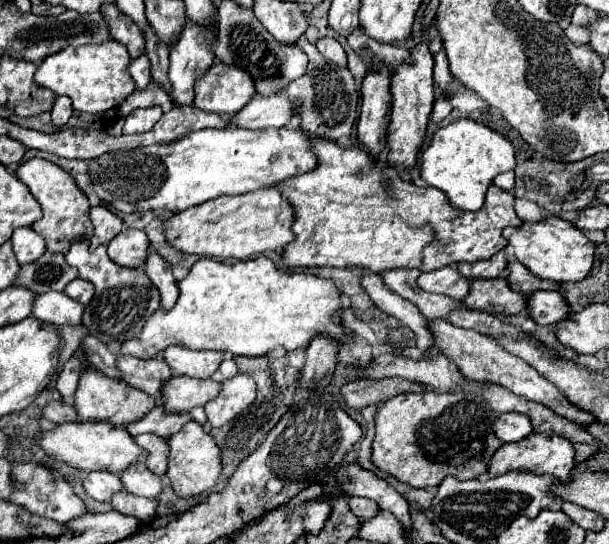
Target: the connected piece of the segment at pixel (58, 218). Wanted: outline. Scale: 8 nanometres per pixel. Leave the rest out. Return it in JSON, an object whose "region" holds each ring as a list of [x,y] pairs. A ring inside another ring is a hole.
{"region":[[[34,157],[26,163],[22,163],[16,171],[18,179],[24,181],[30,189],[30,193],[34,195],[34,199],[40,203],[42,207],[42,219],[38,219],[32,229],[36,233],[40,233],[46,241],[46,251],[52,253],[66,253],[68,247],[76,241],[88,241],[92,237],[92,221],[88,217],[88,197],[80,191],[80,187],[76,185],[76,181],[72,179],[70,173],[66,173],[64,169],[60,169],[56,163]]]}

